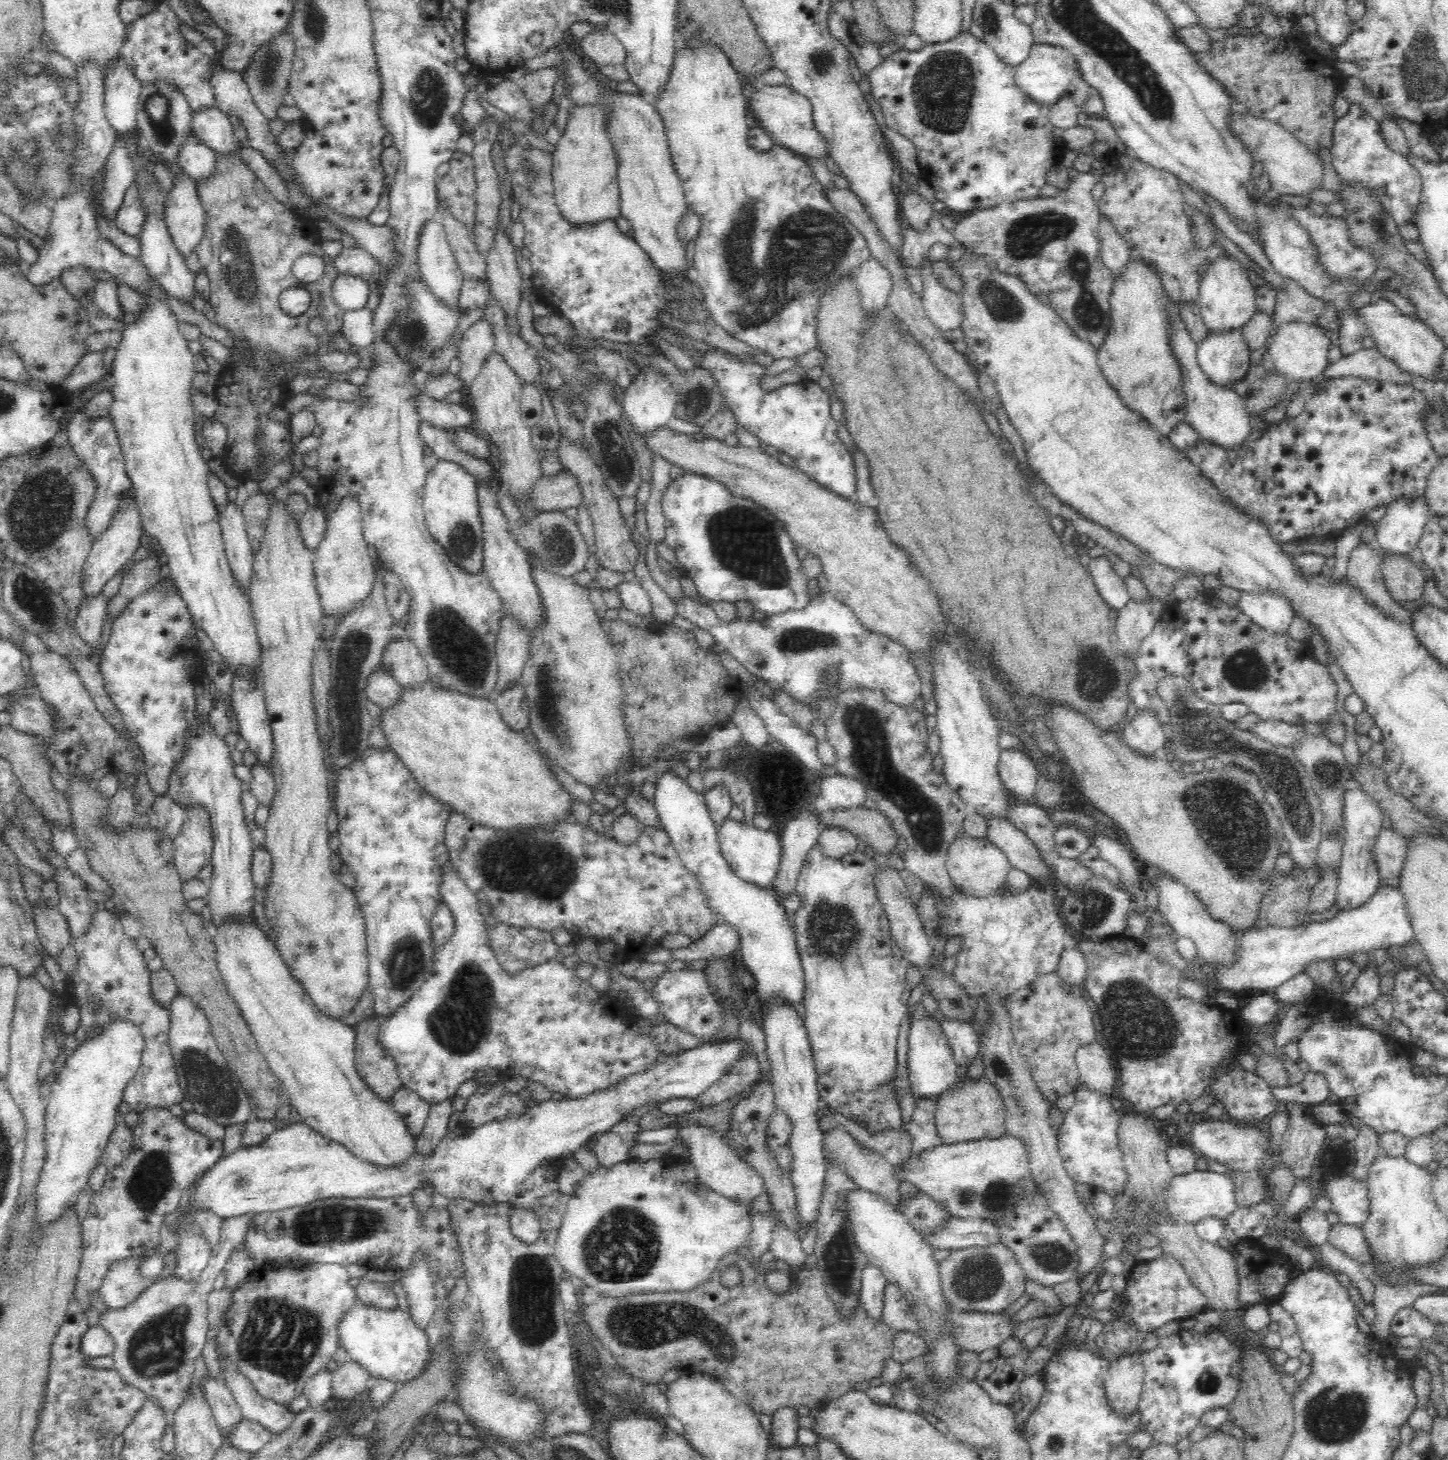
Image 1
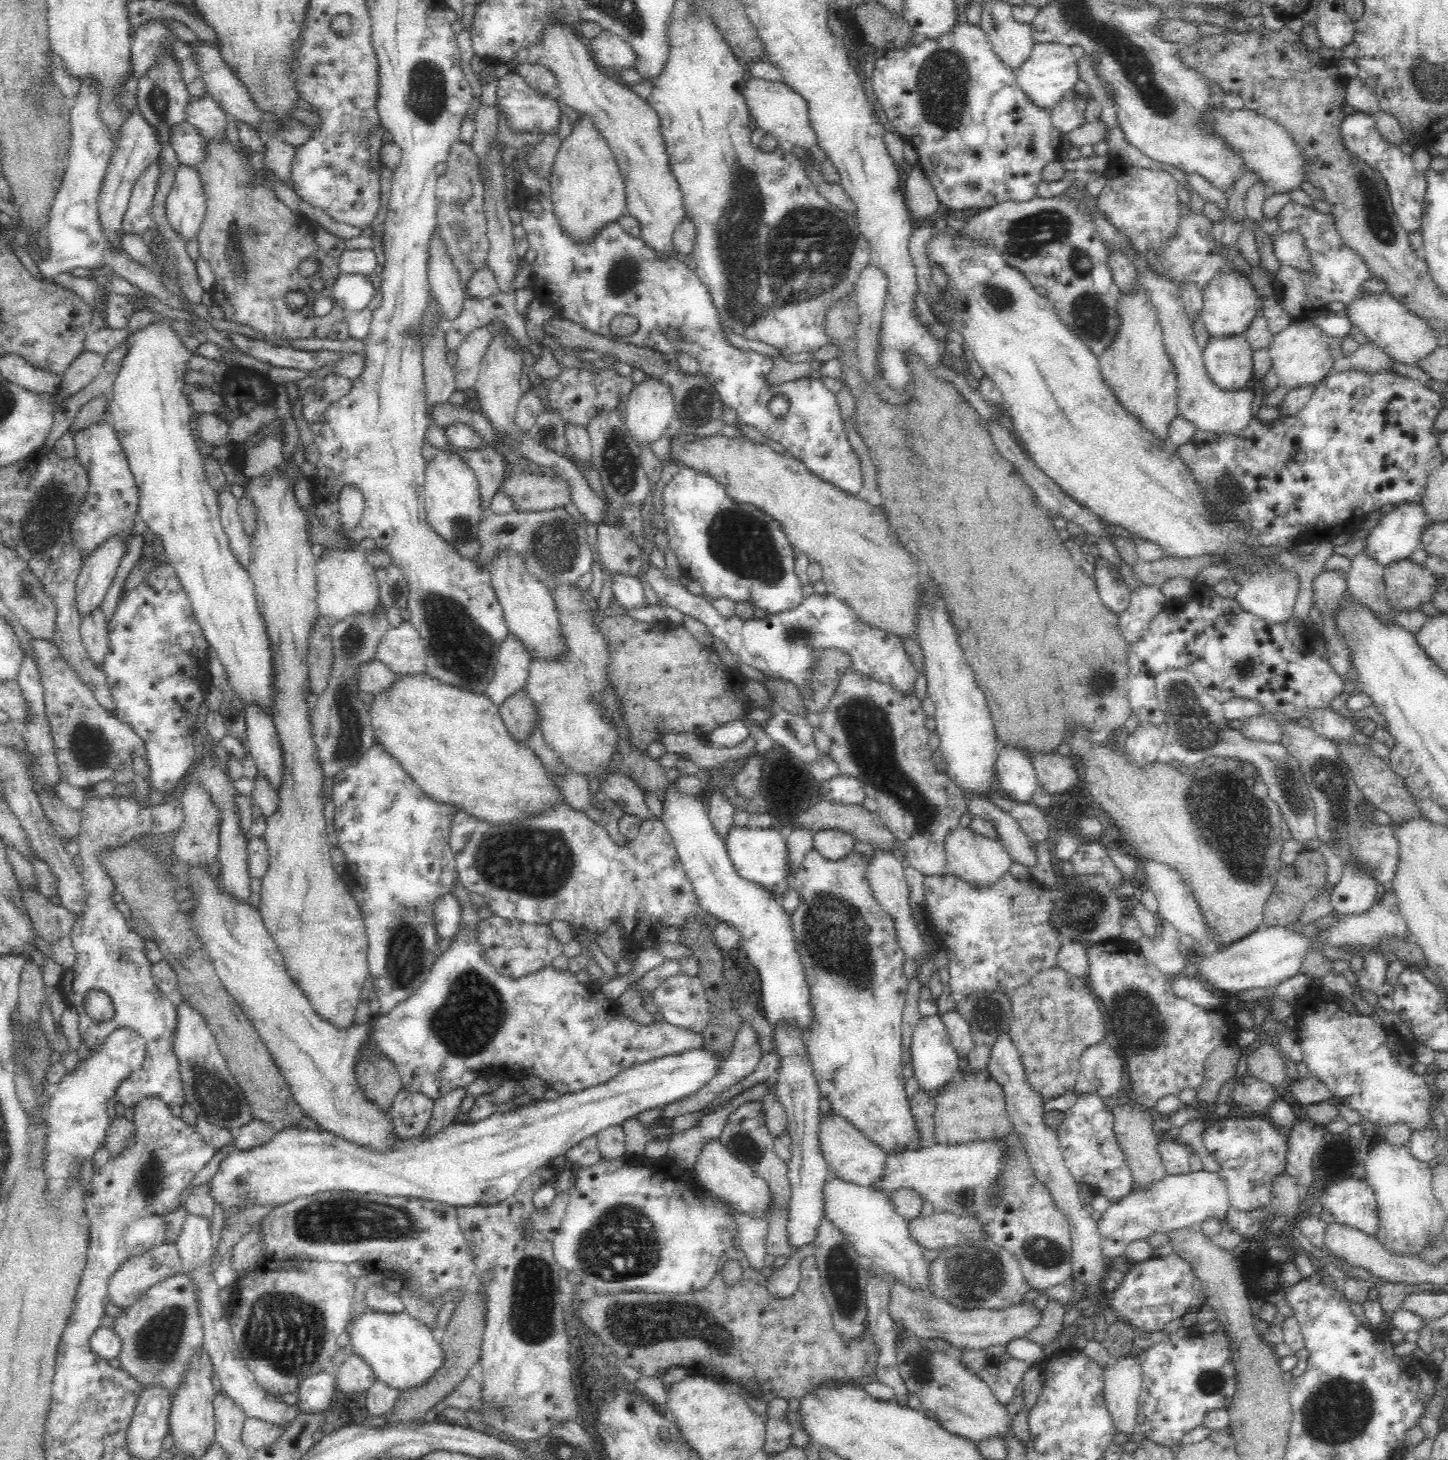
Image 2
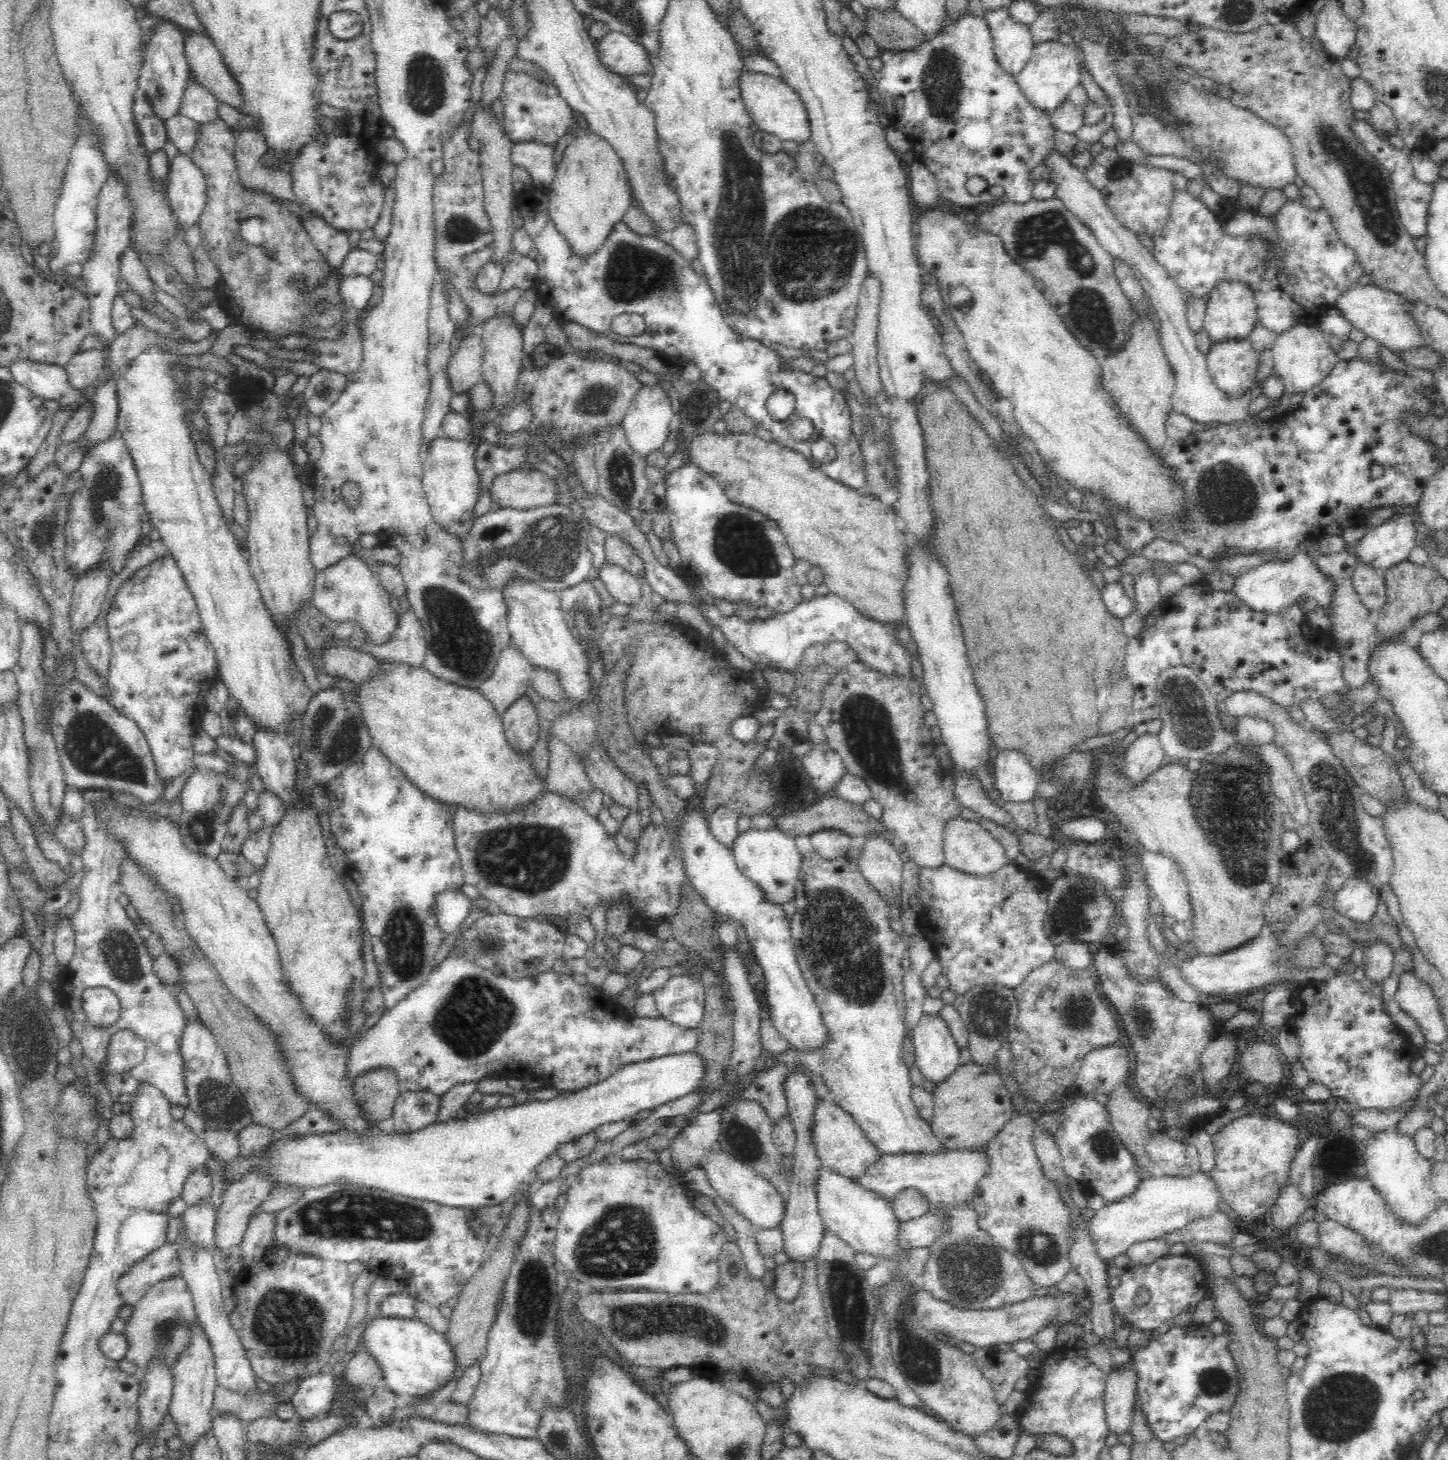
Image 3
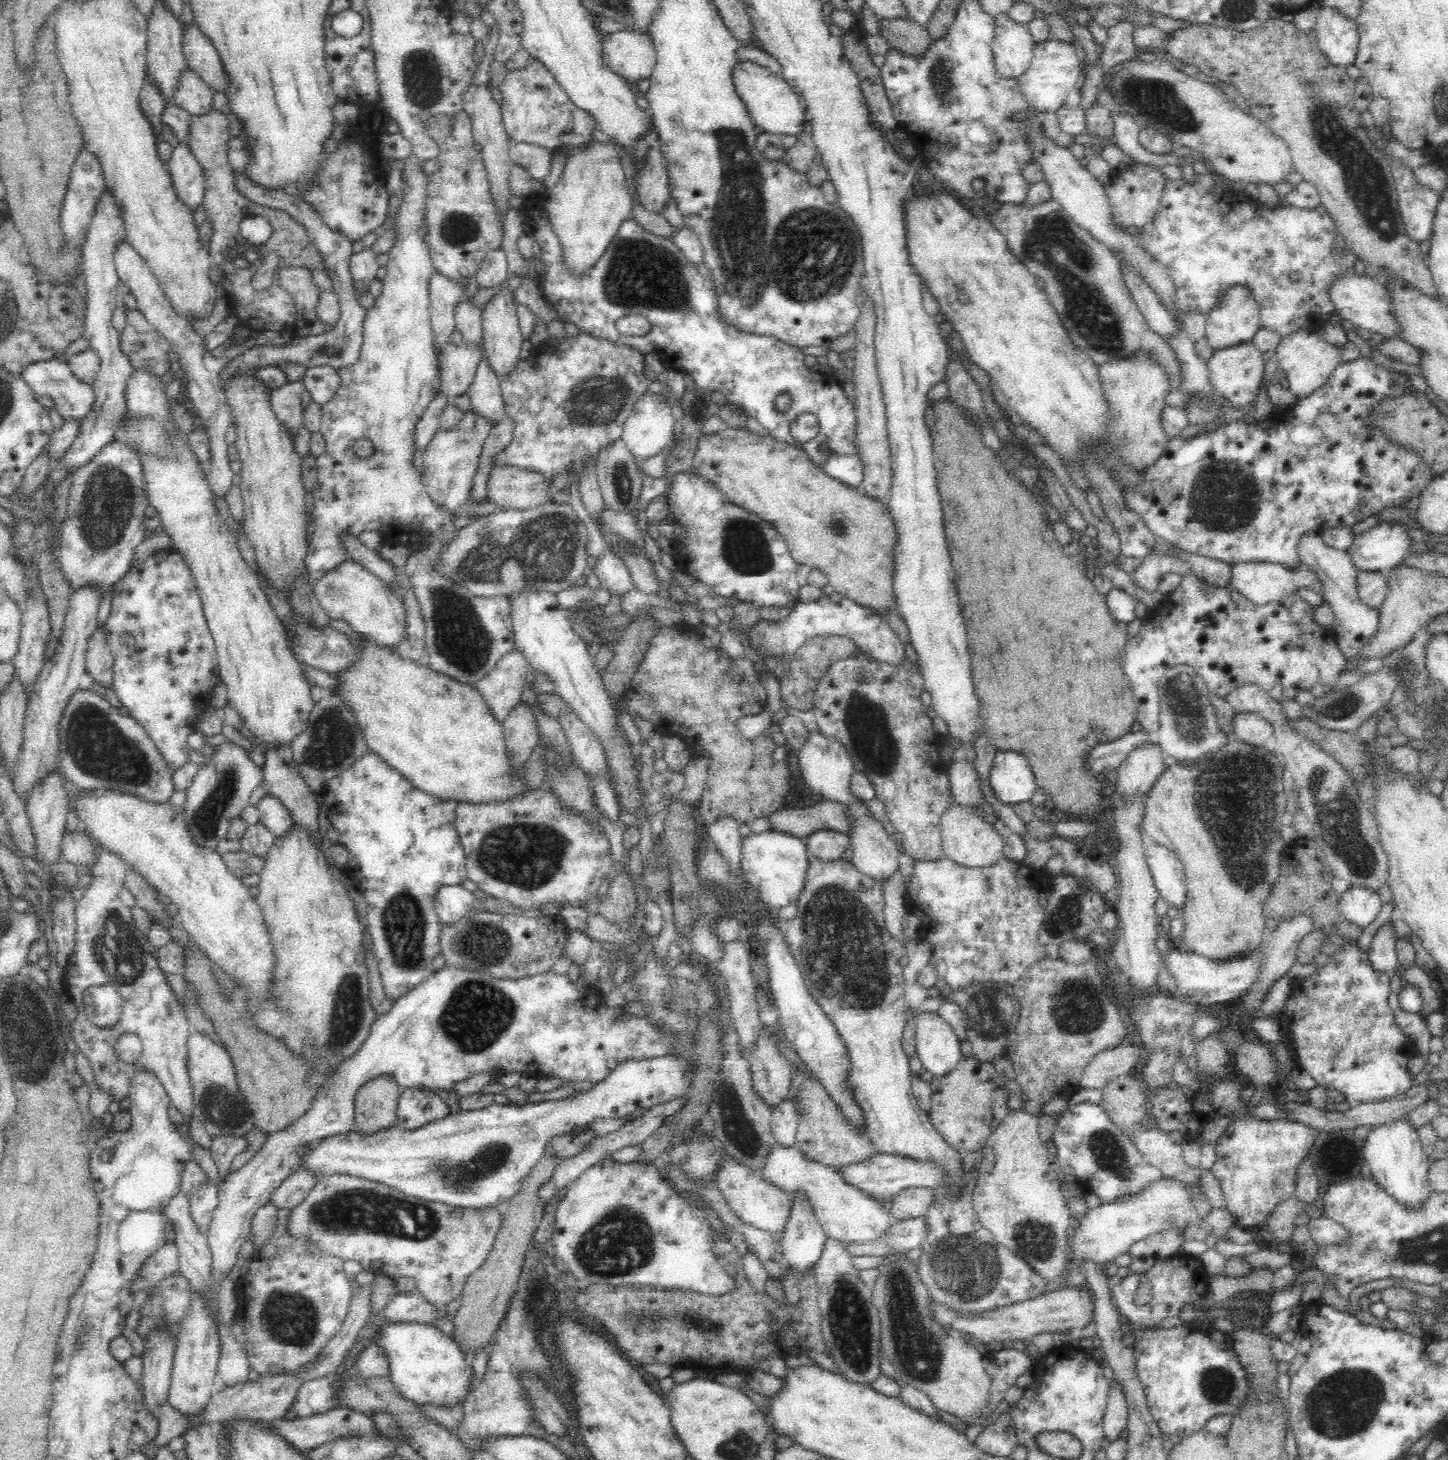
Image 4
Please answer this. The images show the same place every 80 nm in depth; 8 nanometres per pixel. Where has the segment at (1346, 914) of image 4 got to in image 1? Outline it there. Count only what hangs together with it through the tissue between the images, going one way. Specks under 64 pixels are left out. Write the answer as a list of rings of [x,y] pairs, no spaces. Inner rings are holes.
[[[1352,778],[1348,782],[1348,792],[1346,792],[1346,832],[1344,832],[1344,846],[1342,848],[1341,865],[1338,868],[1337,885],[1335,892],[1335,905],[1339,910],[1354,910],[1364,906],[1378,890],[1382,884],[1377,868],[1371,860],[1371,842],[1378,831],[1383,827],[1384,815],[1378,808],[1373,798],[1370,798],[1362,787]]]

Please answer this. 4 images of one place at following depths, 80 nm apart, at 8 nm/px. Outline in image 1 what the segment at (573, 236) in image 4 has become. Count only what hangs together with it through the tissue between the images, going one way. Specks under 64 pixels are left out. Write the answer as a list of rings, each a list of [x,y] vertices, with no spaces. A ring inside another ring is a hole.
[[[571,107],[564,132],[556,143],[551,155],[551,175],[553,176],[554,200],[559,216],[573,228],[594,226],[606,220],[615,220],[621,215],[620,187],[617,175],[617,158],[610,139],[603,130],[604,111],[600,107]]]

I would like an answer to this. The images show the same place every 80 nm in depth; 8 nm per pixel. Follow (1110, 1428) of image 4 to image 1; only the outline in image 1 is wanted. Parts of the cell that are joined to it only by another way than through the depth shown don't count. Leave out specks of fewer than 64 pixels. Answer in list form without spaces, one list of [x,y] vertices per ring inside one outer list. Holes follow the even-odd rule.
[[[1138,1352],[1109,1363],[1105,1397],[1110,1409],[1124,1421],[1134,1417],[1142,1394],[1145,1372]]]

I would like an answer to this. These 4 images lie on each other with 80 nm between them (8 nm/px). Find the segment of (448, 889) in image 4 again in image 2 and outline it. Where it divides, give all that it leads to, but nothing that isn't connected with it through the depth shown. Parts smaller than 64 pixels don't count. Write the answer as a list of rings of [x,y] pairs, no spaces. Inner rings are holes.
[[[447,892],[437,898],[433,917],[437,934],[442,940],[450,940],[460,932],[462,914],[462,901],[454,893]]]

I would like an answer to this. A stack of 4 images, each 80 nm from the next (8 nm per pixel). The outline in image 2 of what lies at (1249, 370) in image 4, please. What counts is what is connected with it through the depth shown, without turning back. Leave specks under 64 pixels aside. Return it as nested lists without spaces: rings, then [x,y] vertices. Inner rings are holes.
[[[1244,335],[1210,338],[1202,358],[1216,386],[1226,391],[1239,391],[1246,389],[1252,380],[1253,351]]]

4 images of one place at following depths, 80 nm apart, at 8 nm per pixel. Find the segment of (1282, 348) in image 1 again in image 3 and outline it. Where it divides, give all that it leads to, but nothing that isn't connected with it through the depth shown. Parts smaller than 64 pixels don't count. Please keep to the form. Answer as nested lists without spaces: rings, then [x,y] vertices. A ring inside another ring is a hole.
[[[1298,325],[1280,334],[1271,349],[1273,366],[1284,381],[1284,389],[1287,393],[1307,393],[1314,386],[1320,384],[1324,378],[1328,378],[1330,371],[1341,359],[1339,354],[1332,350],[1325,333],[1319,326]]]

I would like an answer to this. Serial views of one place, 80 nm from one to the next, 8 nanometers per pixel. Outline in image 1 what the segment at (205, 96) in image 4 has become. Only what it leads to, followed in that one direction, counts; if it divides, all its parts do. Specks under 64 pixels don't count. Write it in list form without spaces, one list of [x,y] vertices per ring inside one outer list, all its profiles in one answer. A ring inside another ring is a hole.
[[[215,105],[204,110],[194,110],[190,130],[215,153],[238,152],[240,142],[233,135],[229,116]]]

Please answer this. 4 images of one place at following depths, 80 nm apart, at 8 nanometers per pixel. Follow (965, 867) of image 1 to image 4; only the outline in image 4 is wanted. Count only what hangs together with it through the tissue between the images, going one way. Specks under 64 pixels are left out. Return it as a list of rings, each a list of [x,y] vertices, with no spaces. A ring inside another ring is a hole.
[[[950,803],[940,815],[941,847],[944,855],[966,866],[988,866],[1004,851],[1004,837],[994,829],[993,818],[983,815],[974,805]]]

